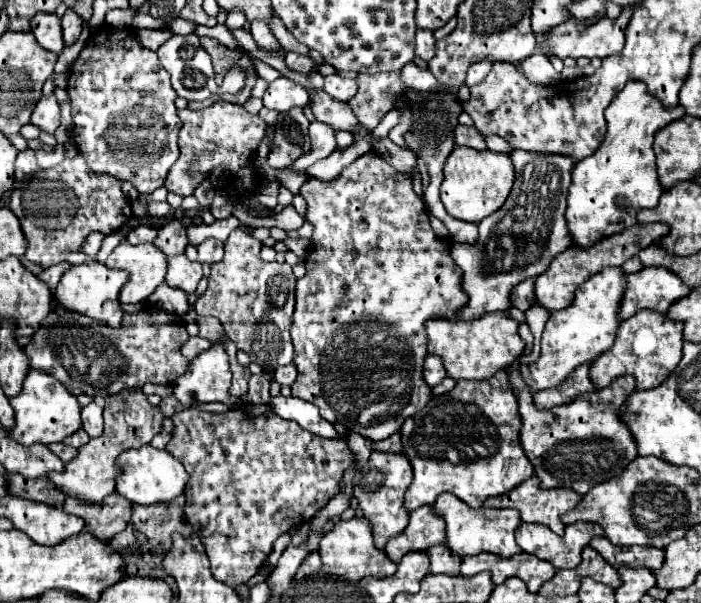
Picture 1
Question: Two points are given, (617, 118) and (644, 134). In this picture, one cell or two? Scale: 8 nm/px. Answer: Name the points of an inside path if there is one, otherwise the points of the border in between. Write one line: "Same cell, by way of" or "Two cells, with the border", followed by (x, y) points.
Same cell, by way of (639, 117)

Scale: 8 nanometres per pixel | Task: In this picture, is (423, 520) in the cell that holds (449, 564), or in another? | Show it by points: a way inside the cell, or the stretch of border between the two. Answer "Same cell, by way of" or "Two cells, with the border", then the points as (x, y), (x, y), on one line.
Two cells, with the border (426, 552), (431, 546), (445, 542)

